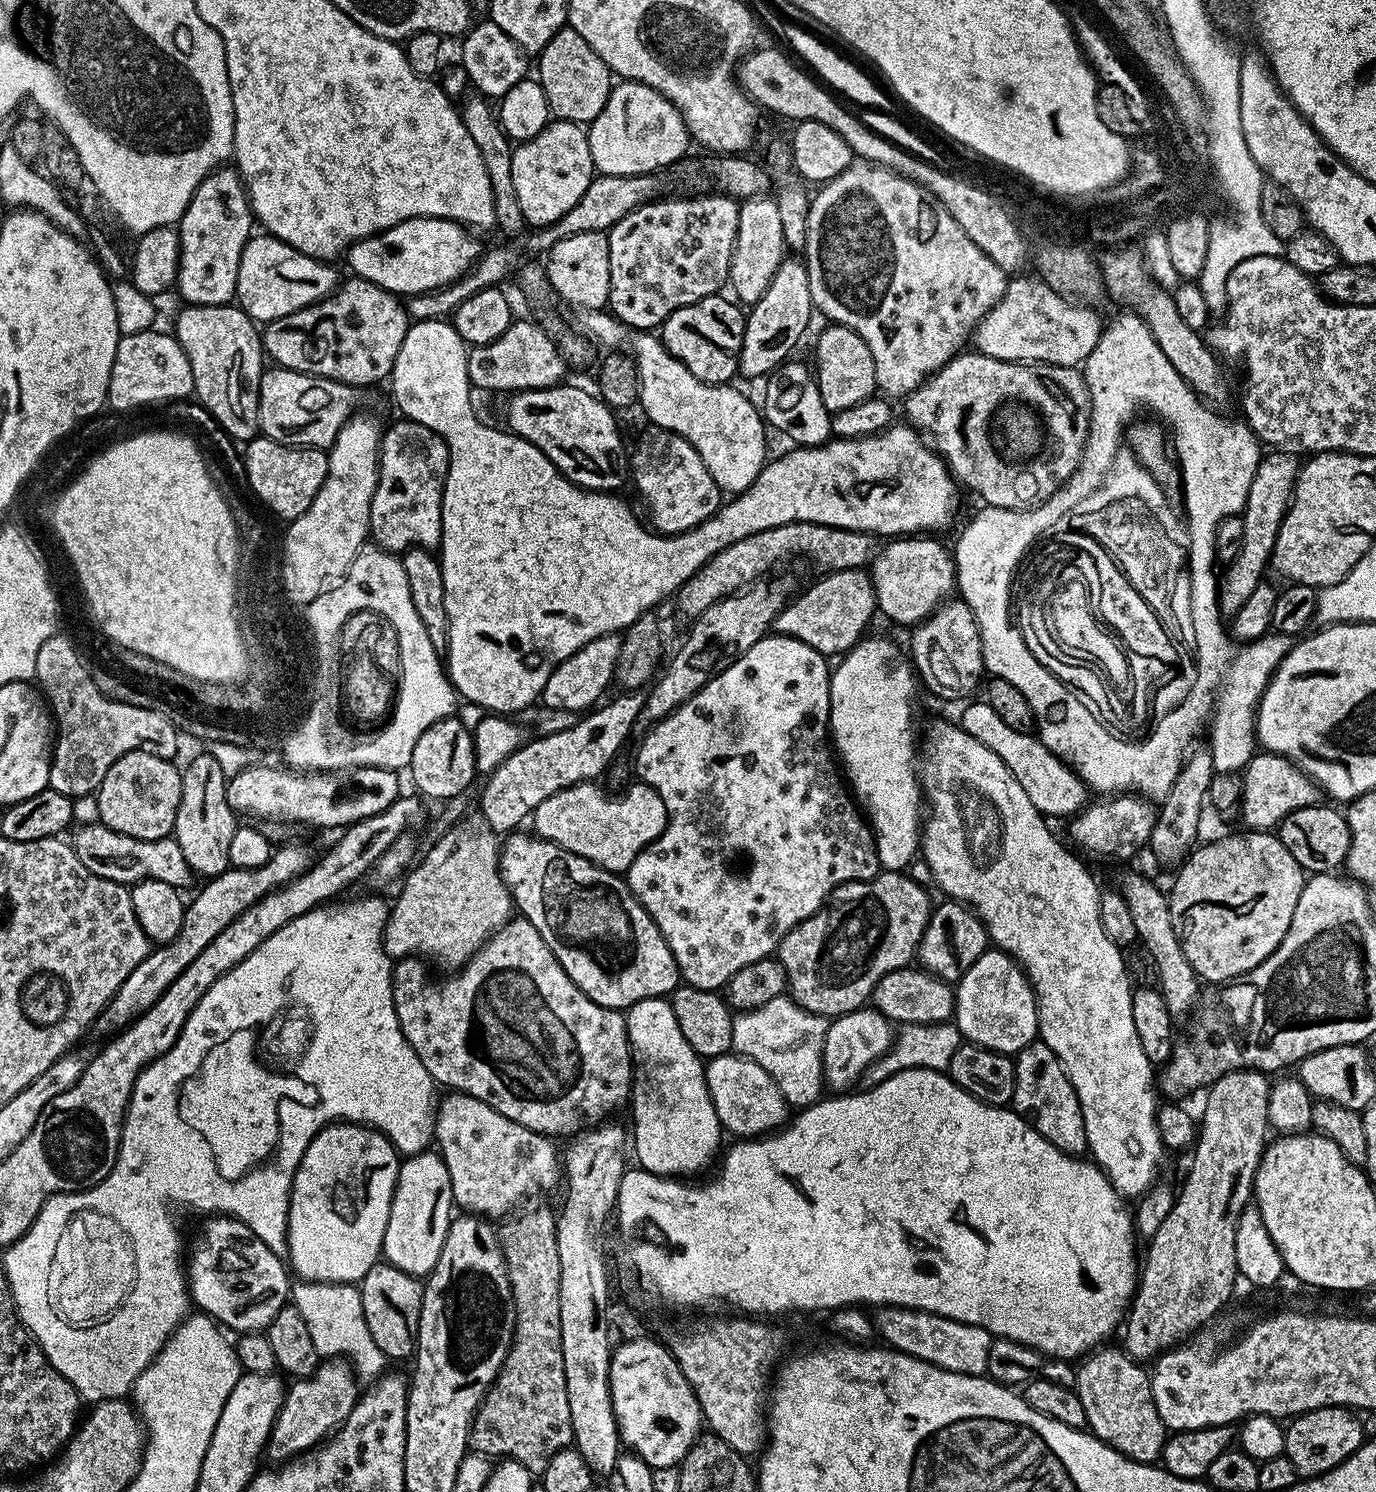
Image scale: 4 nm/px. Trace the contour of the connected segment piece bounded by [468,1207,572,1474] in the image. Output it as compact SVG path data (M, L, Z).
M527 1208L520 1210L525 1212L517 1211L511 1218L505 1219L504 1229L501 1227L498 1232L500 1249L508 1267L512 1301L516 1307L516 1329L506 1362L472 1419L468 1443L471 1451L482 1456L511 1457L520 1464L527 1464L529 1472L543 1474L550 1458L572 1444L572 1423L570 1402L566 1395L566 1366L562 1366L562 1314L558 1314L560 1263L556 1237L557 1213L548 1208Z

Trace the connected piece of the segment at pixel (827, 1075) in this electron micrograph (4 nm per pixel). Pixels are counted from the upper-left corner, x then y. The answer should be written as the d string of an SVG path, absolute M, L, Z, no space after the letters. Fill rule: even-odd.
M871 1006L859 1008L857 1012L847 1012L845 1016L837 1016L829 1023L826 1030L826 1042L822 1046L822 1062L824 1063L824 1083L832 1094L844 1094L855 1089L860 1083L860 1075L871 1063L882 1059L894 1043L894 1025L881 1012Z

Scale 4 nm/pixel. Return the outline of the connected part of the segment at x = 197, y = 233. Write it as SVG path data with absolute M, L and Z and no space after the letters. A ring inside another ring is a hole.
M220 166L209 172L208 177L198 186L190 206L182 214L178 222L180 238L180 263L177 266L175 291L180 291L185 305L225 306L233 303L238 286L238 270L242 262L242 250L248 237L254 232L254 217L248 204L248 192L239 172L232 166Z

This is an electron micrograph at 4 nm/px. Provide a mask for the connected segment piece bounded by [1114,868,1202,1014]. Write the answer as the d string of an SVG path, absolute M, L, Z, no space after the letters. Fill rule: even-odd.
M1124 868L1116 876L1115 891L1126 898L1126 906L1130 906L1130 915L1134 917L1134 930L1139 943L1144 943L1152 964L1156 967L1156 980L1160 992L1163 993L1166 1006L1173 1014L1184 1012L1195 1005L1198 1000L1196 991L1202 987L1195 970L1190 966L1186 954L1182 954L1182 946L1178 942L1178 934L1174 934L1174 926L1170 918L1168 896L1152 880L1147 880L1140 872L1132 868Z

